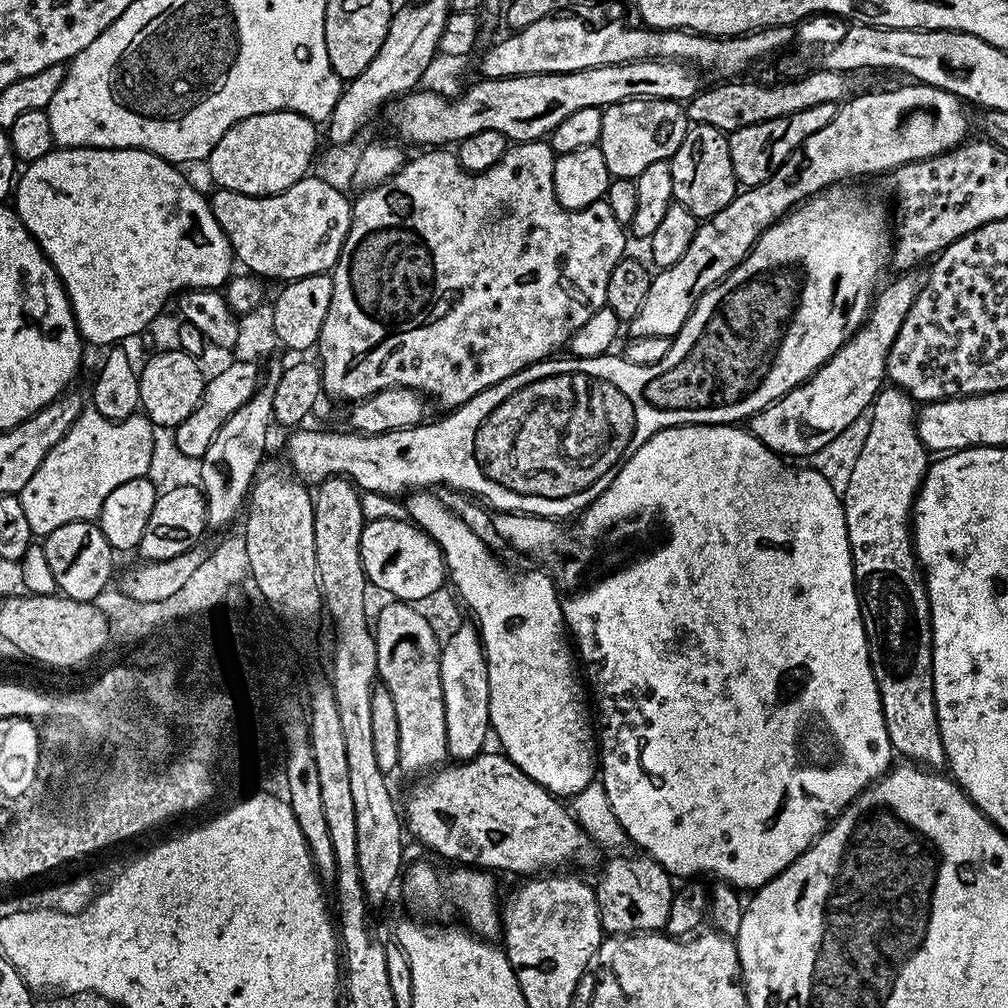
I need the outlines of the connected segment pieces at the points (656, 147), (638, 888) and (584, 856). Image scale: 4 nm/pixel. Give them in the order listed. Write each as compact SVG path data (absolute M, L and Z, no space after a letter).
M627 100L609 104L602 111L602 134L598 147L606 158L606 170L612 178L634 178L653 162L671 161L682 146L690 121L679 100Z
M636 854L613 855L612 861L601 867L600 881L595 881L596 901L600 915L600 927L608 934L635 934L637 932L660 932L667 926L672 897L673 877L656 860Z
M485 750L472 760L437 767L431 774L417 779L420 781L413 786L408 801L404 806L402 804L407 831L412 831L416 835L413 837L425 849L433 848L446 859L452 860L448 862L460 866L475 866L497 873L528 872L524 874L548 874L563 869L560 868L563 864L595 869L598 845L572 815L569 805L561 802L538 782L532 781L506 755L496 752Z

